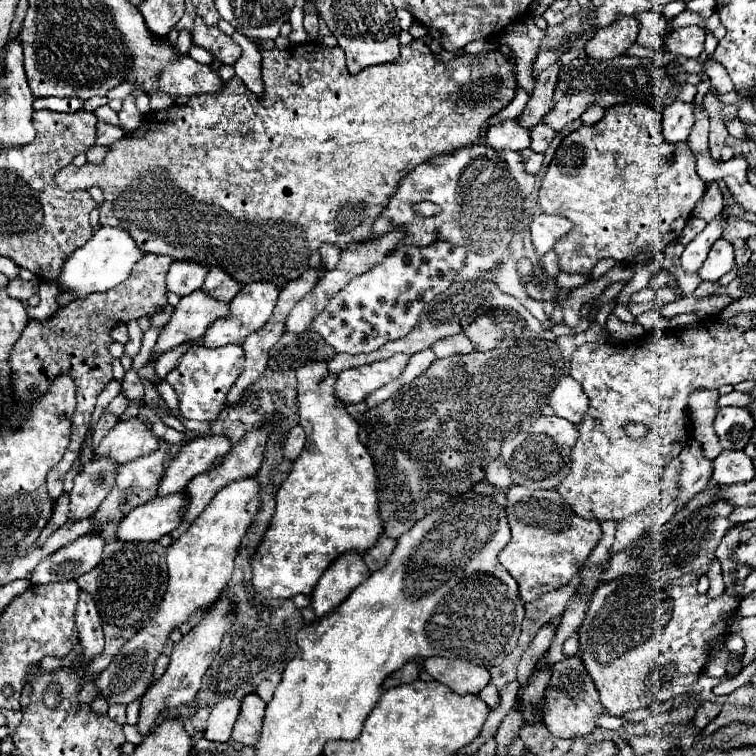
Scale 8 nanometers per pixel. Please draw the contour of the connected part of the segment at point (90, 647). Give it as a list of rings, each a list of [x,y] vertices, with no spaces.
[[[79,591],[79,601],[77,601],[77,631],[79,631],[79,641],[83,645],[83,659],[81,663],[85,663],[87,659],[93,659],[93,655],[97,657],[103,651],[103,631],[101,631],[101,617],[99,611],[95,607],[93,597],[87,591]]]

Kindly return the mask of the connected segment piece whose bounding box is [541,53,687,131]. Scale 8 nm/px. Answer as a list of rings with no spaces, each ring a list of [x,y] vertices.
[[[661,53],[653,59],[621,55],[609,61],[597,61],[593,57],[579,57],[561,69],[555,87],[553,111],[549,111],[549,115],[545,115],[541,123],[547,123],[555,131],[561,131],[569,121],[579,119],[581,113],[587,111],[587,107],[593,103],[599,103],[605,109],[619,103],[639,103],[663,109],[677,99],[681,85],[685,85],[685,77],[687,73],[667,53]]]

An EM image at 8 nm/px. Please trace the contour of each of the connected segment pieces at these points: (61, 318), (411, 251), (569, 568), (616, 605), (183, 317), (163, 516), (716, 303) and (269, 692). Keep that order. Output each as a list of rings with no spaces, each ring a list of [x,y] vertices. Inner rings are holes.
[[[145,253],[133,265],[133,271],[129,279],[125,279],[125,283],[103,293],[93,293],[87,299],[75,299],[69,305],[55,311],[45,321],[27,323],[9,357],[13,409],[7,421],[11,429],[19,429],[19,423],[25,423],[29,409],[37,399],[41,399],[49,391],[53,379],[57,379],[63,373],[69,373],[73,383],[77,385],[77,411],[71,417],[71,443],[67,447],[73,449],[73,459],[69,459],[71,469],[85,441],[97,395],[101,393],[105,383],[113,379],[113,357],[109,355],[109,345],[113,343],[113,339],[109,333],[117,323],[137,321],[143,315],[153,315],[167,307],[165,275],[169,271],[171,261],[173,259],[167,255]]]
[[[447,241],[431,243],[427,247],[405,245],[387,255],[377,267],[347,283],[347,287],[343,287],[317,315],[311,329],[339,353],[371,353],[387,341],[407,335],[425,305],[453,285],[463,261],[465,249]]]
[[[513,485],[507,491],[507,517],[511,541],[499,553],[499,563],[517,579],[523,601],[533,601],[539,595],[567,585],[577,575],[601,539],[601,523],[597,519],[581,519],[561,499],[555,489],[531,491]]]
[[[693,571],[669,581],[625,575],[625,579],[613,579],[613,583],[599,583],[579,627],[579,657],[607,713],[621,717],[655,701],[673,701],[693,691],[713,647],[729,637],[729,623],[739,603],[741,599],[727,591],[719,597],[701,595]],[[653,667],[673,667],[659,691],[647,687]]]
[[[193,291],[191,295],[181,297],[169,323],[161,327],[159,339],[149,355],[149,361],[157,361],[157,357],[161,357],[165,351],[175,349],[187,341],[201,339],[207,327],[215,319],[225,317],[227,313],[229,311],[225,301],[215,301],[203,291]]]
[[[175,493],[169,497],[155,497],[145,507],[131,511],[117,527],[117,541],[137,543],[137,541],[157,541],[169,535],[181,521],[185,513],[185,495]]]
[[[707,295],[707,297],[701,297],[701,299],[695,299],[695,297],[683,297],[679,301],[673,301],[669,305],[665,305],[661,309],[661,313],[665,317],[673,317],[677,313],[687,313],[687,311],[693,311],[697,313],[701,319],[705,317],[713,317],[717,315],[719,311],[725,309],[725,305],[733,303],[735,299],[729,297],[729,295]]]
[[[273,673],[269,679],[265,679],[265,681],[255,689],[255,693],[257,693],[265,703],[269,703],[271,697],[273,697],[273,691],[275,691],[275,687],[277,687],[279,681],[281,681],[281,673]]]

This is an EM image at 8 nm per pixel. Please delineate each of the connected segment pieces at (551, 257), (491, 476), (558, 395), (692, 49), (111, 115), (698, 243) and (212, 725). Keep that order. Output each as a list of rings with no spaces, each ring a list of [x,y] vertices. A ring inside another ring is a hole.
[[[554,251],[545,254],[541,259],[542,267],[545,272],[555,278],[559,273],[559,259]]]
[[[497,459],[497,461],[489,463],[485,479],[487,479],[491,485],[495,485],[495,487],[499,487],[499,489],[503,489],[503,491],[511,485],[511,479],[509,479],[509,469],[505,467],[505,463],[503,463],[501,459]]]
[[[569,375],[557,383],[557,387],[549,397],[549,403],[555,409],[557,417],[563,417],[575,425],[583,421],[589,407],[589,399],[583,393],[581,385]]]
[[[689,25],[673,31],[665,43],[665,49],[683,57],[697,59],[703,51],[703,43],[705,43],[705,29],[699,25]]]
[[[109,105],[99,107],[99,109],[95,111],[95,117],[97,117],[97,119],[101,119],[101,121],[109,121],[109,123],[119,125],[119,117],[117,117],[117,113],[115,113],[115,111],[113,111]]]
[[[717,215],[683,251],[683,255],[679,257],[679,267],[687,273],[697,273],[699,267],[703,265],[711,245],[721,237],[721,229],[719,229],[719,221],[721,215]]]
[[[223,699],[209,715],[205,737],[211,741],[229,741],[235,719],[241,709],[241,699]]]

